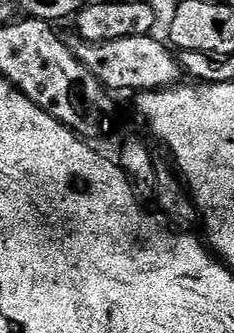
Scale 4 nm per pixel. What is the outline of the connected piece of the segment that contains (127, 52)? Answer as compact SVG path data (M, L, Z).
M151 35L132 39L112 39L112 43L95 45L78 39L75 40L76 43L73 42L72 48L79 63L88 67L88 71L92 71L92 75L96 75L96 79L100 79L100 83L111 91L168 89L179 84L178 76L182 77L184 72L179 65L179 58L165 44L162 46L156 38L157 36Z

